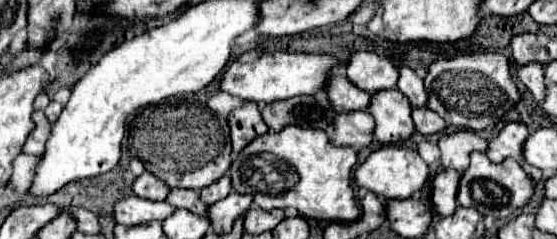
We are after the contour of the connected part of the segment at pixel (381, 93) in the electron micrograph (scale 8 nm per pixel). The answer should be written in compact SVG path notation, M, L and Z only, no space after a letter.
M392 88L392 90L378 90L370 96L370 104L366 112L374 118L376 128L374 136L382 144L408 140L414 132L412 124L412 106L406 100L406 96Z

